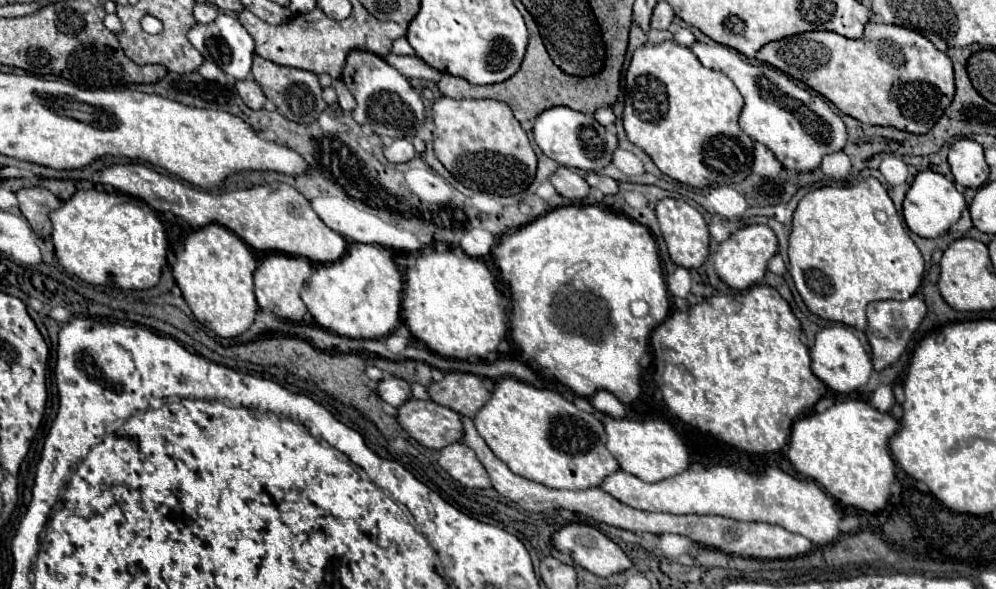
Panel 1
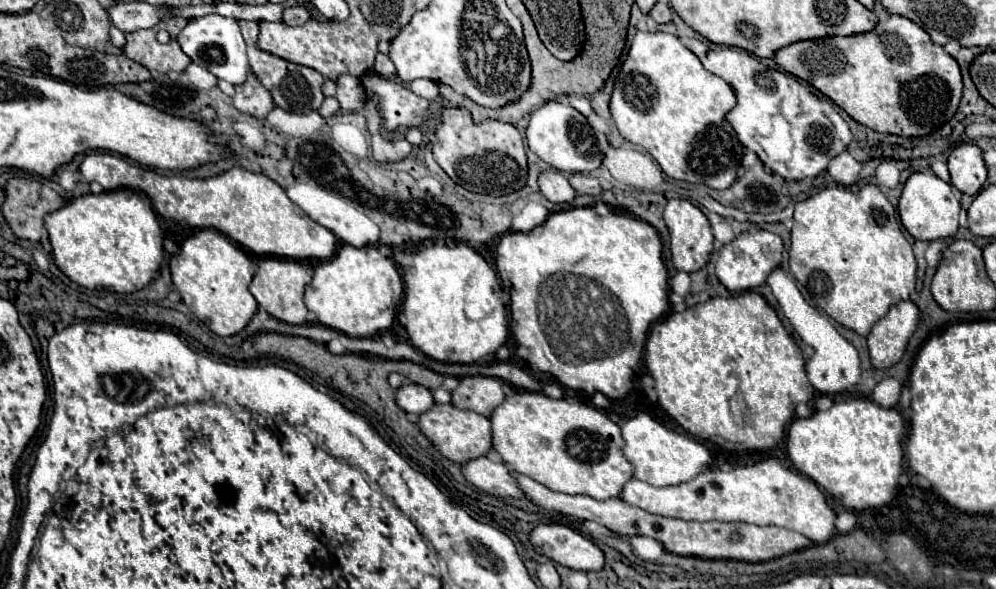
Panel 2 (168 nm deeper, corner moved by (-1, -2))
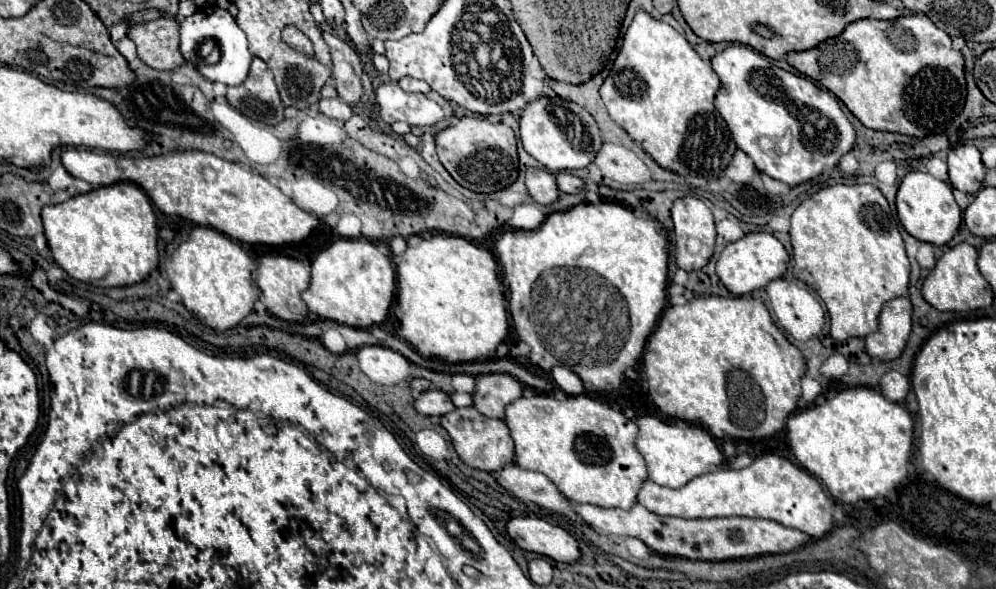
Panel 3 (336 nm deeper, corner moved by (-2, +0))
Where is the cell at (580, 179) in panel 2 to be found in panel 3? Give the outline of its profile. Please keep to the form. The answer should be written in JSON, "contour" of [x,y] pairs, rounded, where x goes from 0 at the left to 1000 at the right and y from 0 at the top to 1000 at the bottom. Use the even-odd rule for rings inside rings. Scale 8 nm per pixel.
{"contour":[[[560,294],[558,311],[560,311],[562,324],[566,324],[566,328],[582,328],[586,321],[586,307],[572,294]]]}

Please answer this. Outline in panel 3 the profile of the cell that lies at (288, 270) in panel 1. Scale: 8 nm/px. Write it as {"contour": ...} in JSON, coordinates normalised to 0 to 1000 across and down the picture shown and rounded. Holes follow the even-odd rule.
{"contour":[[[266,433],[259,441],[259,452],[255,460],[255,477],[261,491],[261,511],[265,521],[285,542],[285,545],[295,545],[303,548],[309,535],[309,521],[303,511],[301,497],[307,494],[311,482],[312,448],[308,441],[299,441],[287,433]]]}

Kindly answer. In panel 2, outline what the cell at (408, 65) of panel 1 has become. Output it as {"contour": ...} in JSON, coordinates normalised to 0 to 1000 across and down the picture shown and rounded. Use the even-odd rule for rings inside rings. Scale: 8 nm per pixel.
{"contour":[[[379,90],[377,93],[377,121],[385,131],[393,131],[393,127],[397,127],[397,110],[393,107],[393,100],[389,93]]]}

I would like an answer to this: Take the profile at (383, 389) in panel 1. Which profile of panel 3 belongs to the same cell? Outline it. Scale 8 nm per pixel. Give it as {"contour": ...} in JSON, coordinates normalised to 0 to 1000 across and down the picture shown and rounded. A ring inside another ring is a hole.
{"contour":[[[430,660],[418,674],[416,694],[422,705],[446,705],[446,701],[452,701],[456,694],[456,688],[446,664]]]}

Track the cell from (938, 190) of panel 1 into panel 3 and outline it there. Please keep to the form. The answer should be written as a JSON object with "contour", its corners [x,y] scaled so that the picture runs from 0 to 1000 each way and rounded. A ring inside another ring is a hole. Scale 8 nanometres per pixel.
{"contour":[[[914,290],[906,304],[902,331],[900,331],[900,358],[902,358],[904,379],[916,402],[936,416],[952,413],[962,392],[962,382],[966,372],[966,355],[962,351],[956,331],[956,317],[936,301],[934,294],[926,294],[926,290]]]}

